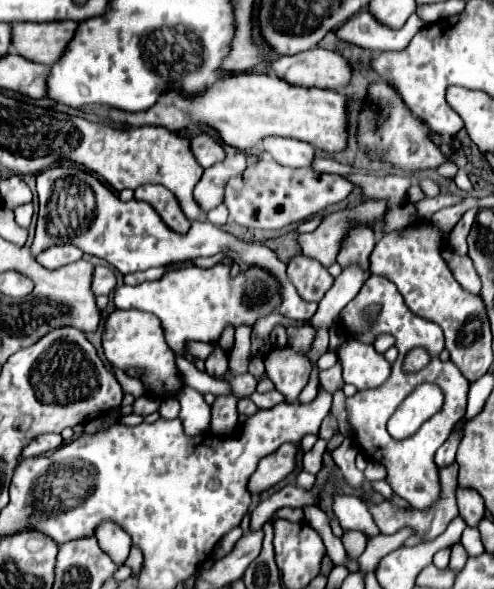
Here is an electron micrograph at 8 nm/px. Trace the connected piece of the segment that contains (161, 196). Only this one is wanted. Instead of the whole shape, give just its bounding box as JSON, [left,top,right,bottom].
[134,184,190,232]

